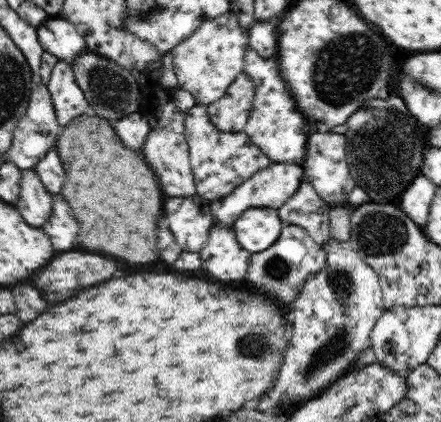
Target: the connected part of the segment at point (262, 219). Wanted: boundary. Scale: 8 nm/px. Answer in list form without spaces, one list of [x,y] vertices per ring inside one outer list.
[[[251,208],[239,215],[232,229],[241,247],[258,253],[273,246],[283,227],[277,209]]]

